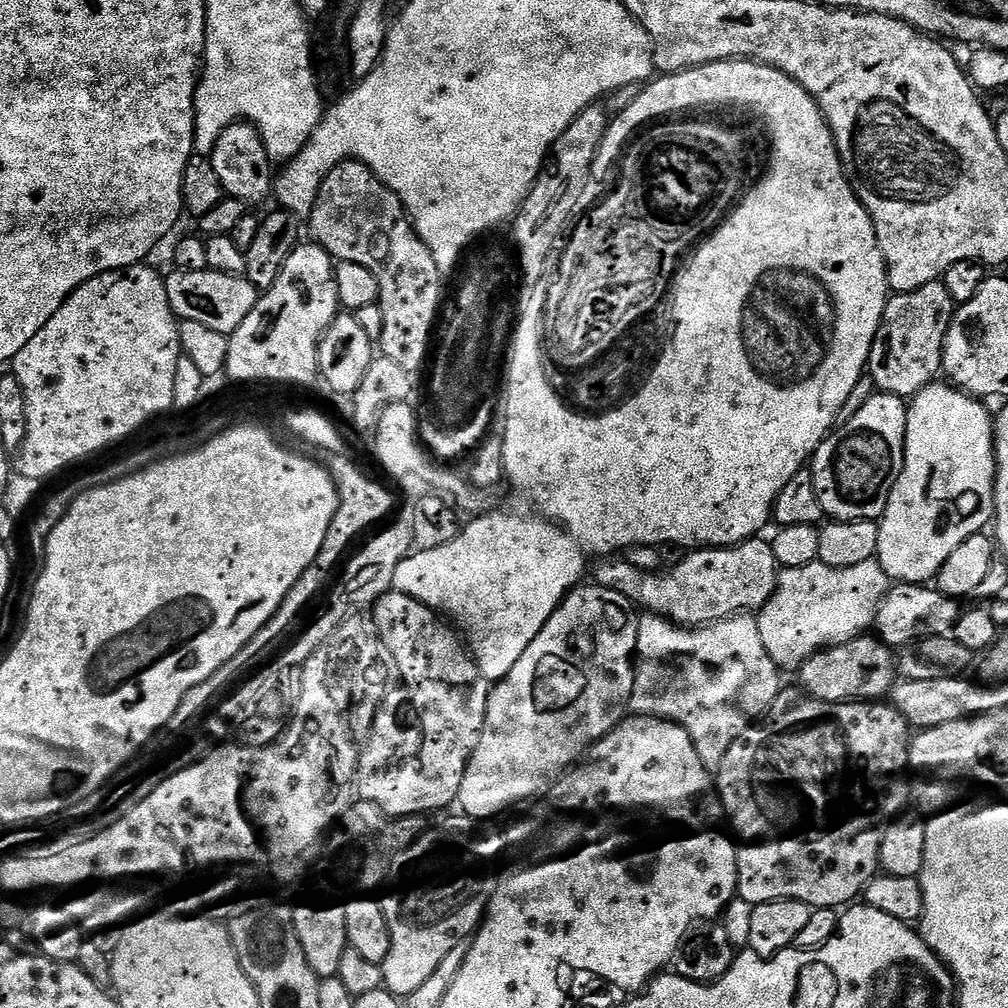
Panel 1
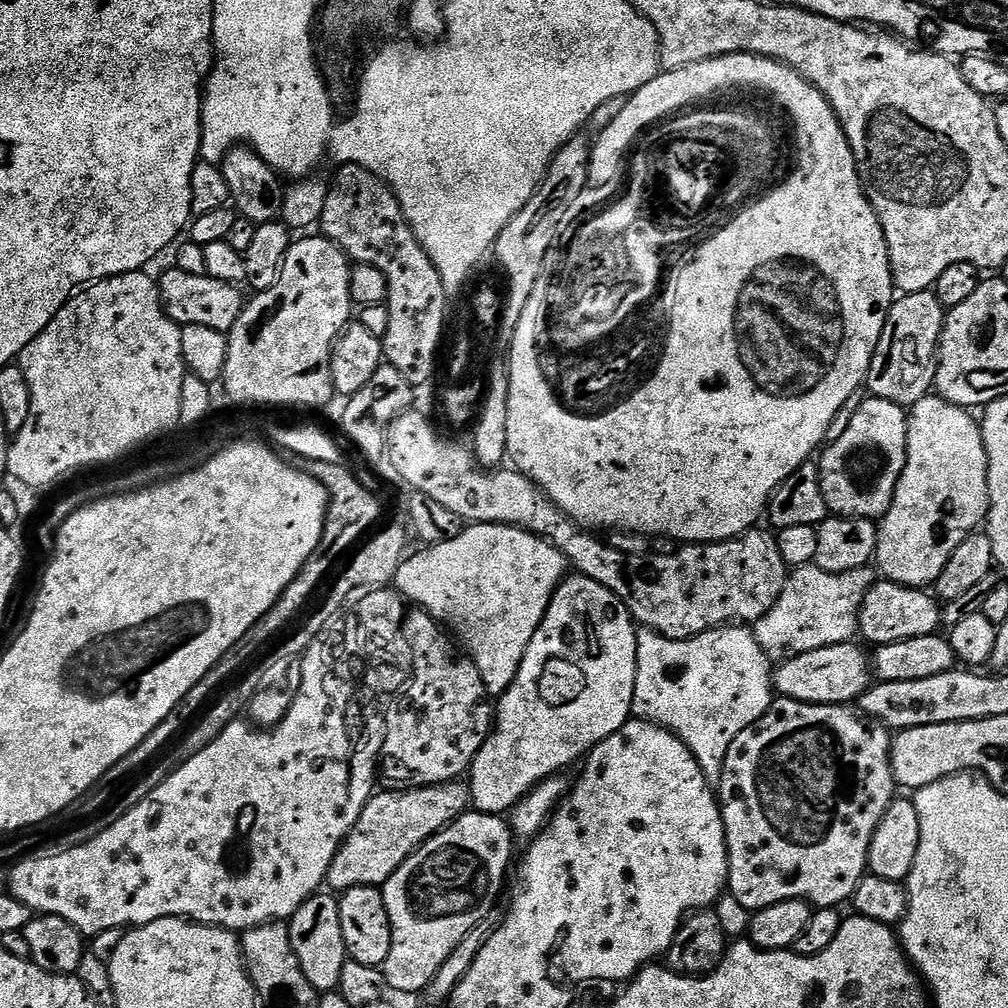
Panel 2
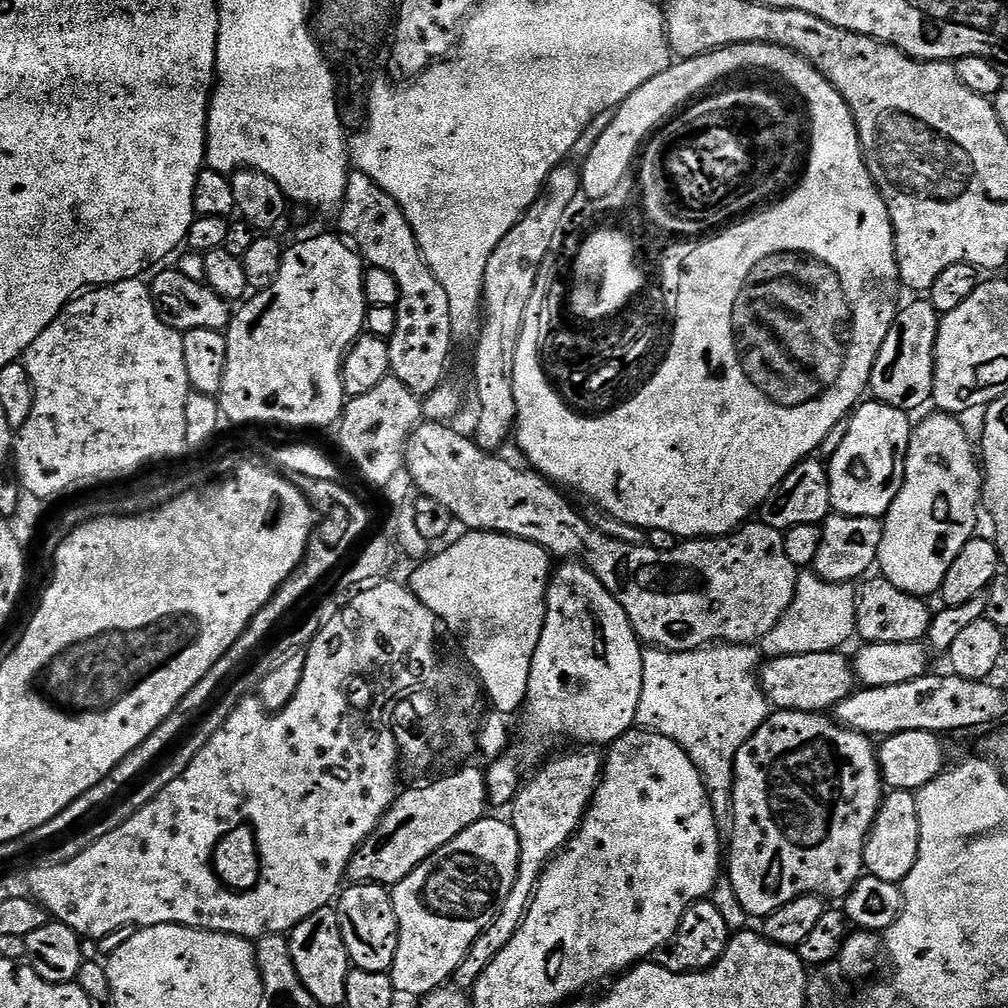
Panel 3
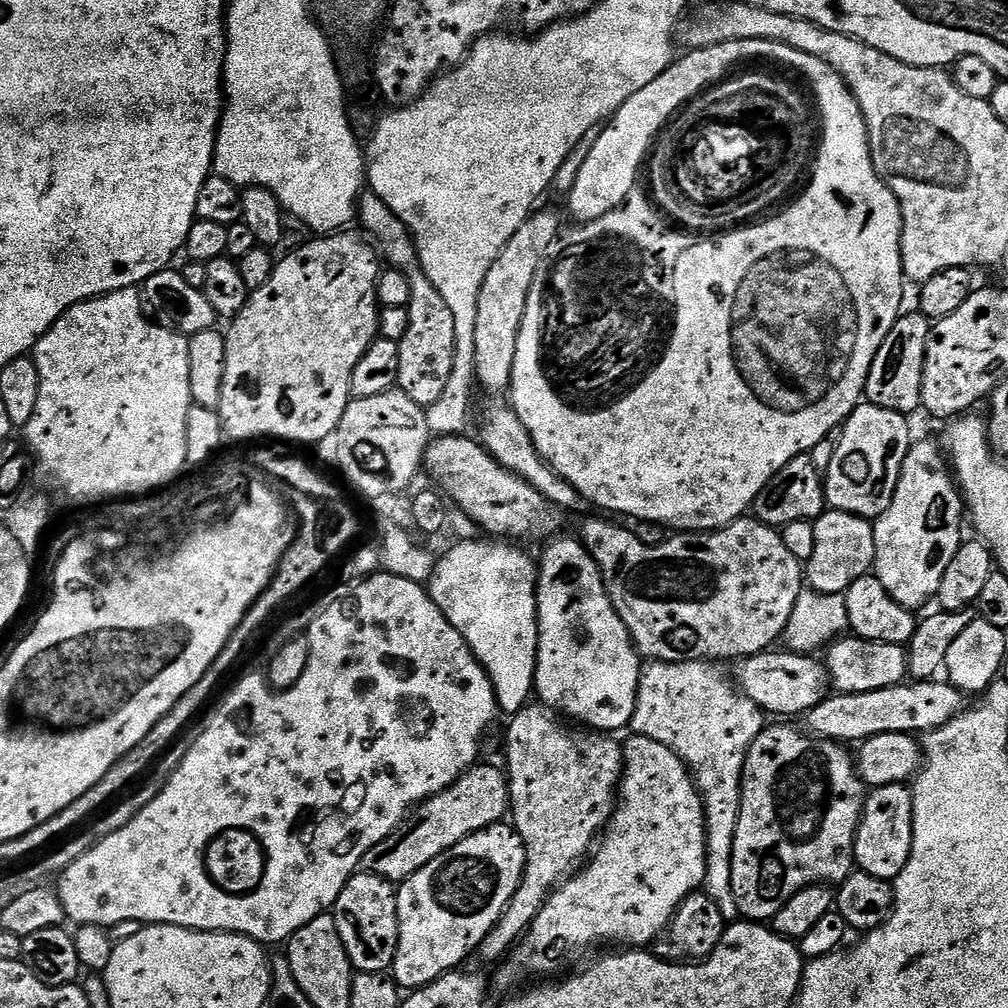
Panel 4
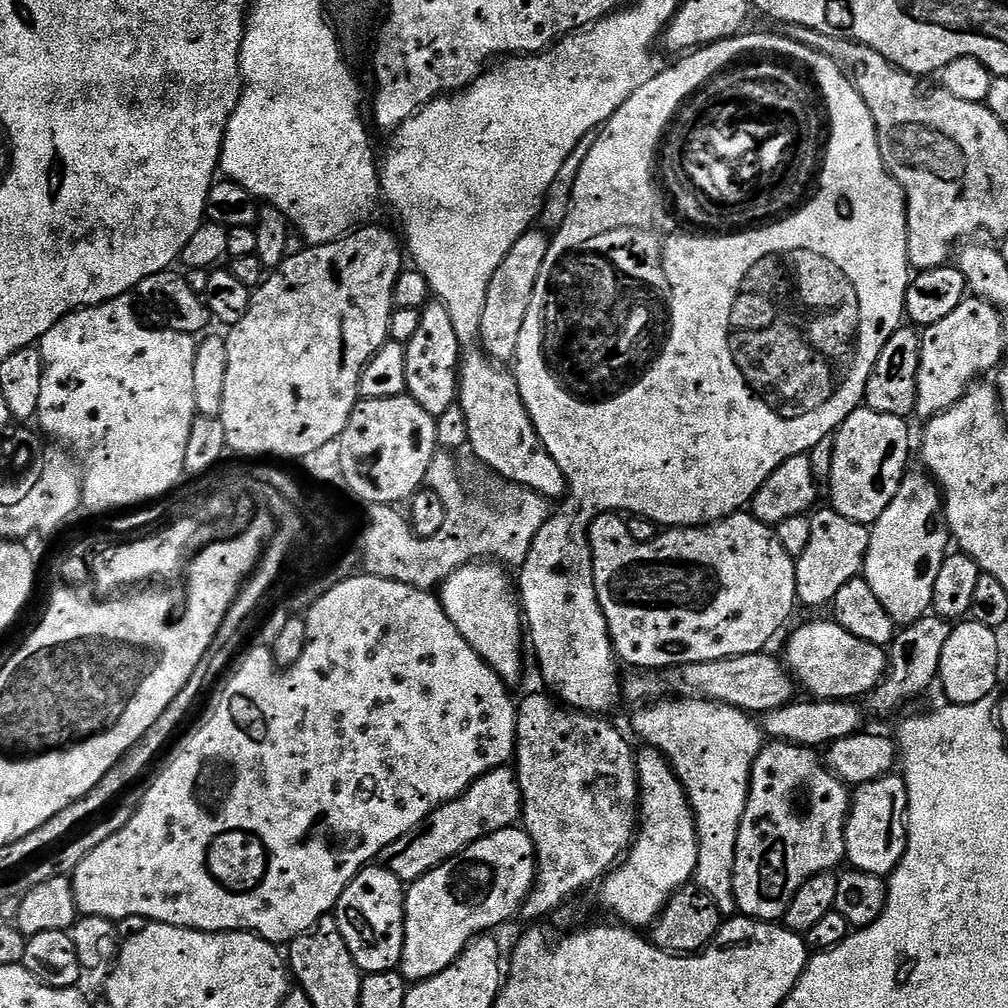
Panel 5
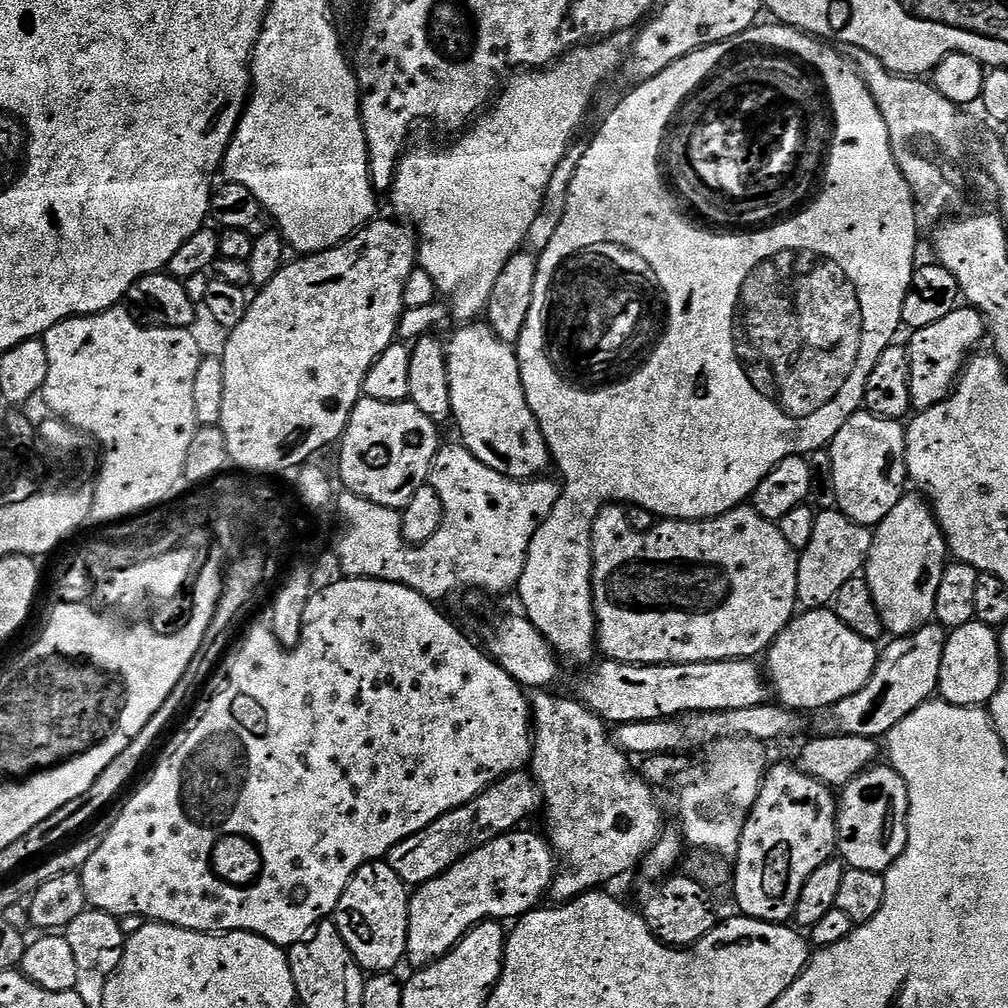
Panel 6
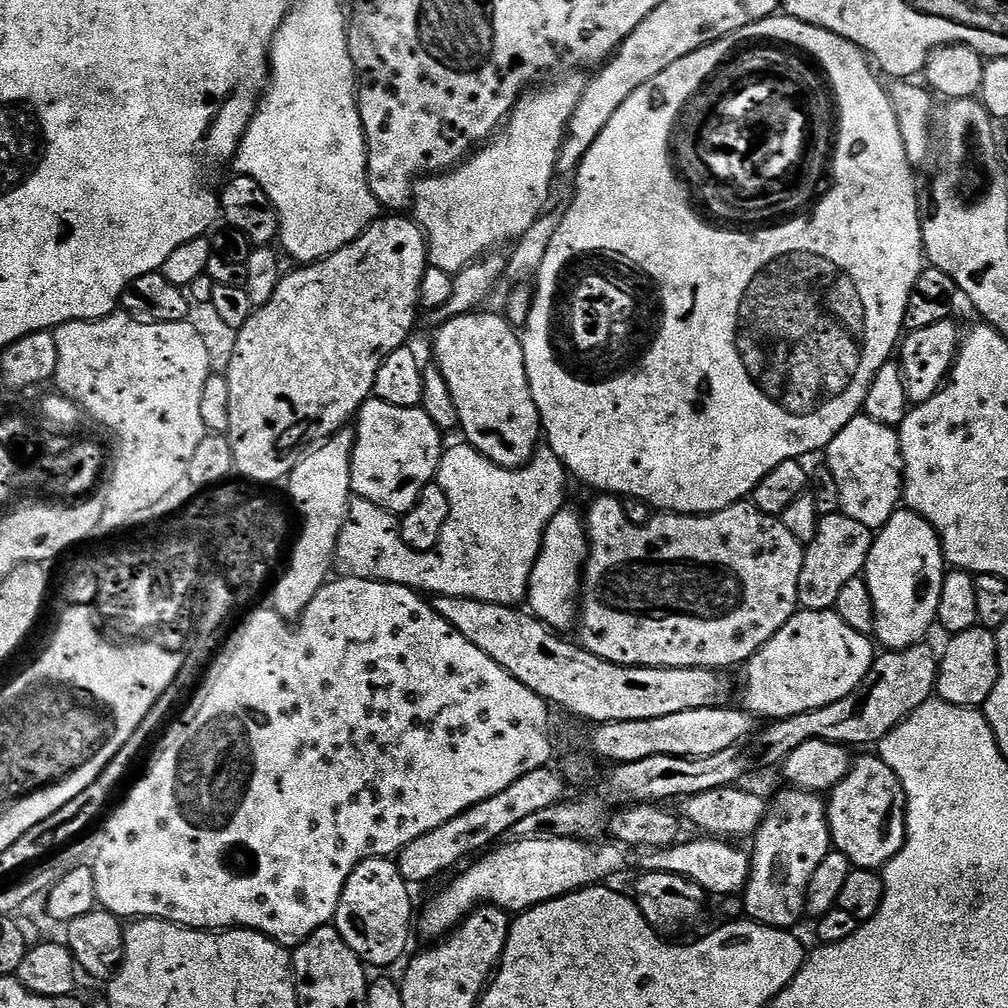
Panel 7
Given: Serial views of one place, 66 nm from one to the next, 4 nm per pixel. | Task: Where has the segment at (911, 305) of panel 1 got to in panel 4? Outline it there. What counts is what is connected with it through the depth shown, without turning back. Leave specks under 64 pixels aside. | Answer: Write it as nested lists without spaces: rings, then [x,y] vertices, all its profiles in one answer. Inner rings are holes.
[[[918,310],[905,311],[896,319],[894,330],[886,334],[886,342],[882,342],[870,366],[868,384],[864,388],[867,403],[905,414],[912,414],[915,408],[921,407],[926,342],[930,333],[932,333],[932,324],[928,317]]]

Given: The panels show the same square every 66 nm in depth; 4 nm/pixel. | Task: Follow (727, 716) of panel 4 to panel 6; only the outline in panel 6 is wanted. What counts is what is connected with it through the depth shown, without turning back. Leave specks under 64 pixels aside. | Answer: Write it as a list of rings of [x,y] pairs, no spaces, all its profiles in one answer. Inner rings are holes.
[[[738,736],[730,740],[717,740],[711,748],[708,773],[705,776],[703,773],[679,793],[680,816],[684,819],[682,836],[689,845],[701,844],[705,853],[724,862],[732,862],[742,842],[744,822],[758,798],[764,773],[770,767],[769,745],[749,736]]]

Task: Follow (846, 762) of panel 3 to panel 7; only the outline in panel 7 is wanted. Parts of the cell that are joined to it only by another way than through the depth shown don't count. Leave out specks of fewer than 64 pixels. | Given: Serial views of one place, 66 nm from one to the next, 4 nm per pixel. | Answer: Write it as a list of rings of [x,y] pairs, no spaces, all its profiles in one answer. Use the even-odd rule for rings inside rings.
[[[785,787],[785,792],[776,796],[776,801],[771,801],[764,821],[760,823],[754,839],[751,841],[750,859],[752,869],[748,875],[748,887],[742,893],[744,908],[749,917],[757,924],[768,924],[772,928],[785,930],[795,929],[800,916],[805,915],[804,899],[810,886],[810,878],[814,878],[814,870],[826,858],[828,852],[833,851],[832,835],[828,829],[828,814],[826,804],[815,792],[801,792],[799,788]]]

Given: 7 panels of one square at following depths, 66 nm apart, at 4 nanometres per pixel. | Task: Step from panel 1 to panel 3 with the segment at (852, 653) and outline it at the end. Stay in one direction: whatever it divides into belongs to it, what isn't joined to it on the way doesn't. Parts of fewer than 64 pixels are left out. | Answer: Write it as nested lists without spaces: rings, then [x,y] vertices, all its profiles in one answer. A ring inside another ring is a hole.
[[[837,650],[797,656],[773,656],[759,669],[760,689],[773,709],[827,713],[854,691],[854,672],[849,657],[847,660],[844,654]]]

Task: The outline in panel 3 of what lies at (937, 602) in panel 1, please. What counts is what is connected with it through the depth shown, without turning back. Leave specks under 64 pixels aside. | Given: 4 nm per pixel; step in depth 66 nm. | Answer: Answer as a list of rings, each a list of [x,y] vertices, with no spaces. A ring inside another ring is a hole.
[[[865,579],[856,588],[856,636],[864,644],[923,641],[932,624],[933,609],[928,609],[921,597],[898,590],[898,586],[886,579],[872,579]]]

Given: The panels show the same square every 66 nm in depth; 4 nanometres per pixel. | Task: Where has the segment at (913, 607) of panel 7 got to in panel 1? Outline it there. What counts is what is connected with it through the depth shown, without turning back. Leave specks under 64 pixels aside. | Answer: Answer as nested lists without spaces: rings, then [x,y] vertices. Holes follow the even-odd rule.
[[[933,382],[908,404],[904,469],[892,487],[884,515],[880,517],[880,533],[875,559],[886,570],[889,581],[927,585],[935,581],[938,570],[966,538],[981,535],[993,523],[996,511],[996,445],[994,416],[983,408],[977,397],[961,392],[951,383]]]

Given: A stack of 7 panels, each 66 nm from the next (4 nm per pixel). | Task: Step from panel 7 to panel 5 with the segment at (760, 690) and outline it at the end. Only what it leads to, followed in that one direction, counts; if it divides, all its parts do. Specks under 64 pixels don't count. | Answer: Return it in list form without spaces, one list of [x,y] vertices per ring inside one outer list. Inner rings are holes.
[[[835,619],[816,620],[813,624],[804,624],[788,640],[788,660],[786,667],[792,673],[795,683],[804,688],[809,697],[817,700],[852,700],[867,697],[872,689],[884,679],[888,667],[888,656],[885,649],[874,646],[870,642],[862,642],[862,638],[854,638]]]

